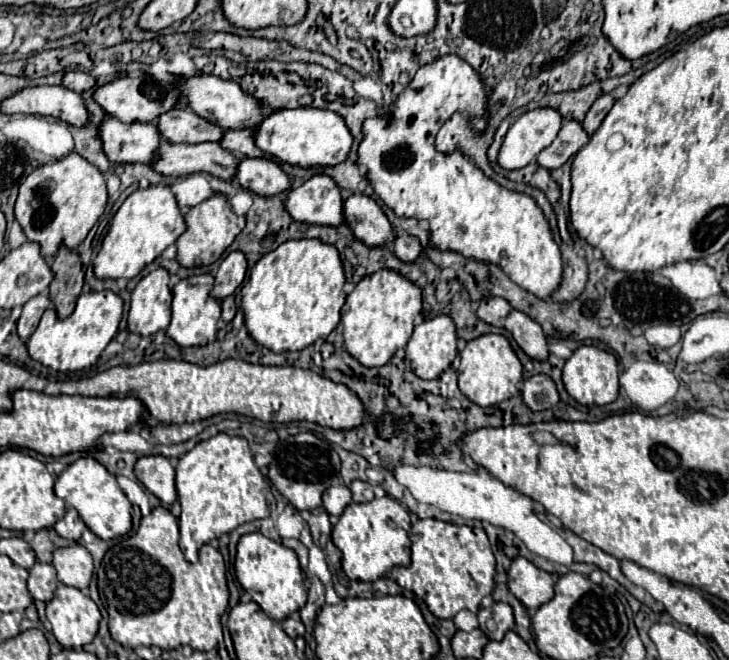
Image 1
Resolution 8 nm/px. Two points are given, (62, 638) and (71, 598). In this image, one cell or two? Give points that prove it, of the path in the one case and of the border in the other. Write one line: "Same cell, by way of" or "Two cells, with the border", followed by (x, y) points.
Same cell, by way of (61, 619), (65, 611)

